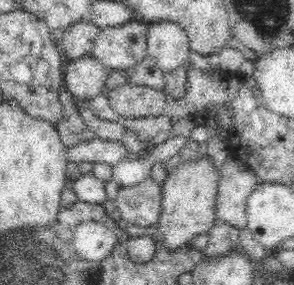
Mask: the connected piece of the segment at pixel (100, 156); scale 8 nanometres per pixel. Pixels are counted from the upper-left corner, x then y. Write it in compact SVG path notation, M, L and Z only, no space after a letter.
M98 137L83 141L81 144L67 148L67 162L89 162L92 164L106 163L117 165L120 161L140 157L131 155L120 142L106 141Z

